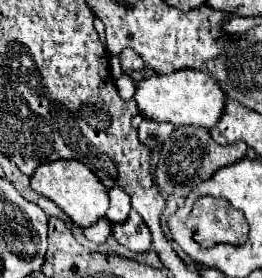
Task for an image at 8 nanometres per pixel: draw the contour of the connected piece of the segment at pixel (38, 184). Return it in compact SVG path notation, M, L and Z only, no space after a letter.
M58 160L38 166L30 178L30 186L34 192L54 200L80 228L92 226L96 220L104 218L106 210L110 208L106 186L94 176L94 172L90 172L90 168L86 168L86 164L78 160Z

